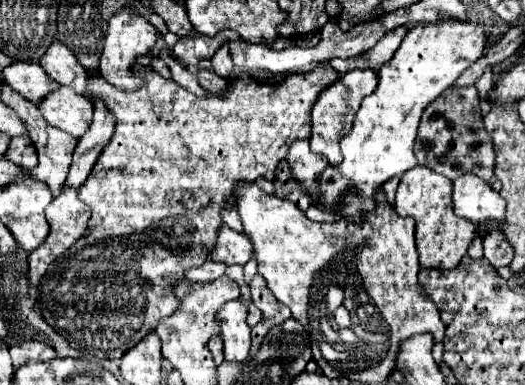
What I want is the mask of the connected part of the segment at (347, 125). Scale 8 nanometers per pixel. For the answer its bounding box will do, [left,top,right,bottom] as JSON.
[311,69,377,165]

